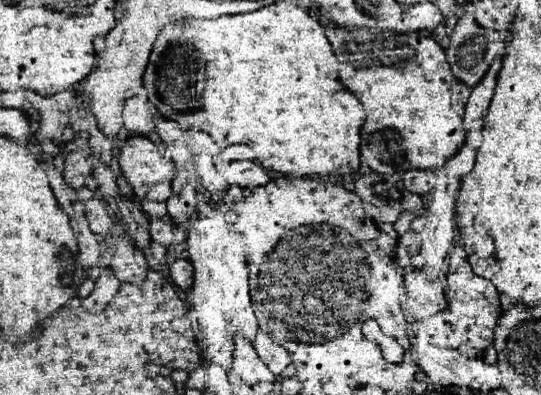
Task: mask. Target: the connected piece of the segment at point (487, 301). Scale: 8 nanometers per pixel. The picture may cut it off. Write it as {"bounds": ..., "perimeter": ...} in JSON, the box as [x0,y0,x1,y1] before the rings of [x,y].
{"bounds":[424,245,498,355],"perimeter":[[[460,245],[450,247],[450,269],[446,277],[446,305],[424,321],[424,331],[432,337],[432,343],[440,347],[454,347],[464,355],[478,355],[492,343],[492,333],[498,317],[498,291],[496,287],[472,273],[466,259],[466,251]]]}

